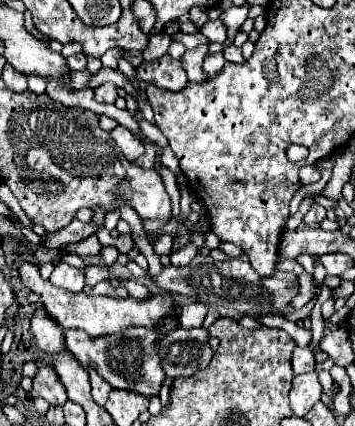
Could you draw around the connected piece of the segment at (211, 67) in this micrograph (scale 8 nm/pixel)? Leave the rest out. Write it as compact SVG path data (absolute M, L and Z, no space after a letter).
M219 52L219 54L209 54L209 56L205 56L203 70L205 70L207 78L215 78L215 76L221 72L223 64L225 64L225 58L223 58L221 52Z

